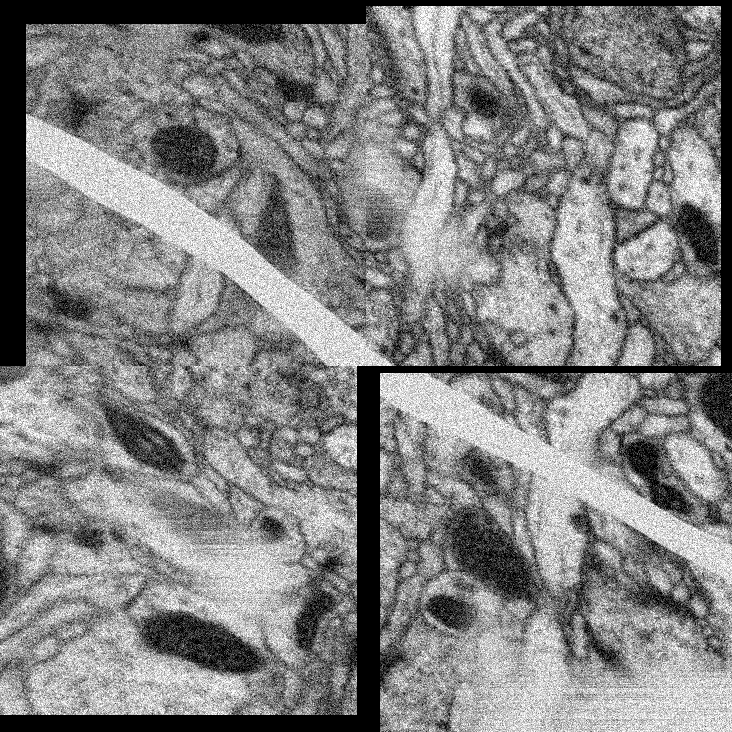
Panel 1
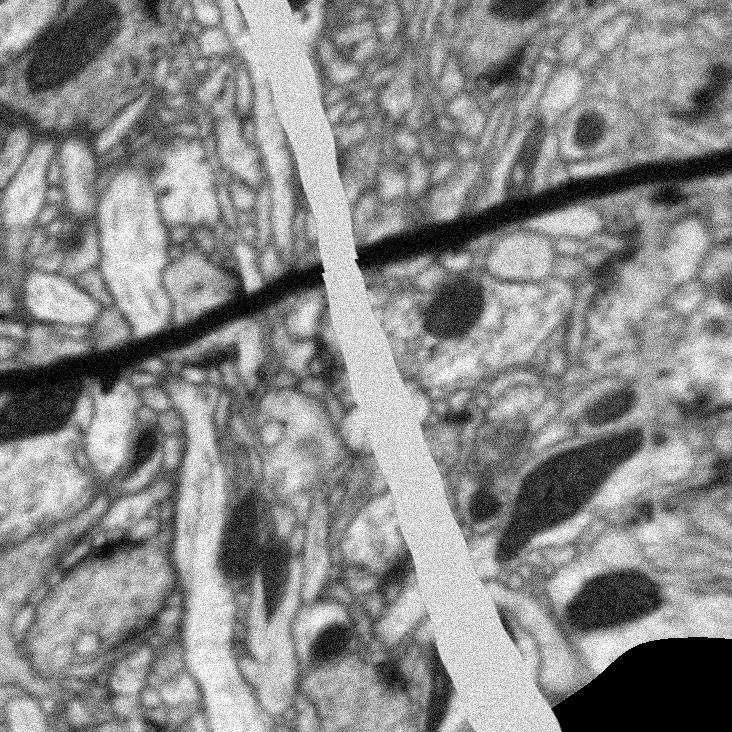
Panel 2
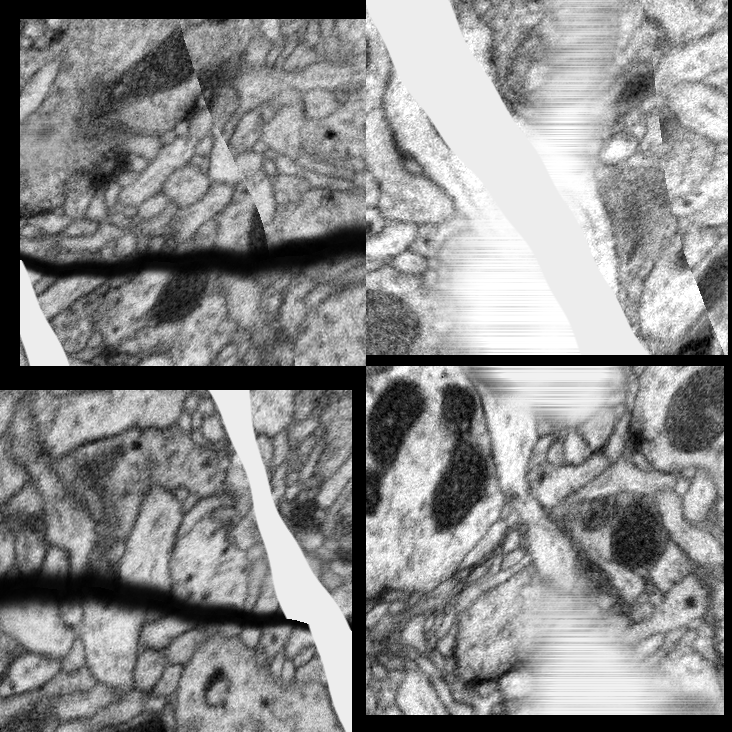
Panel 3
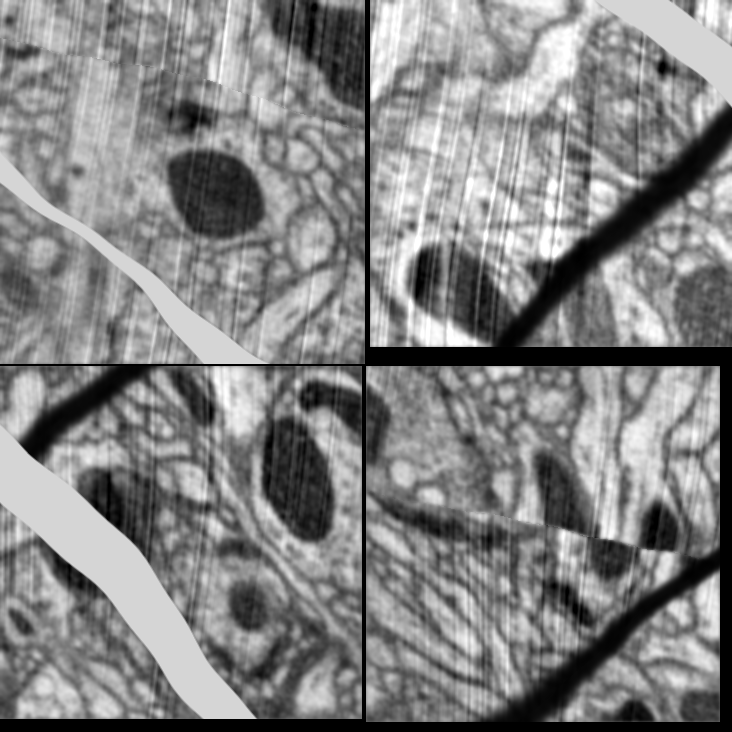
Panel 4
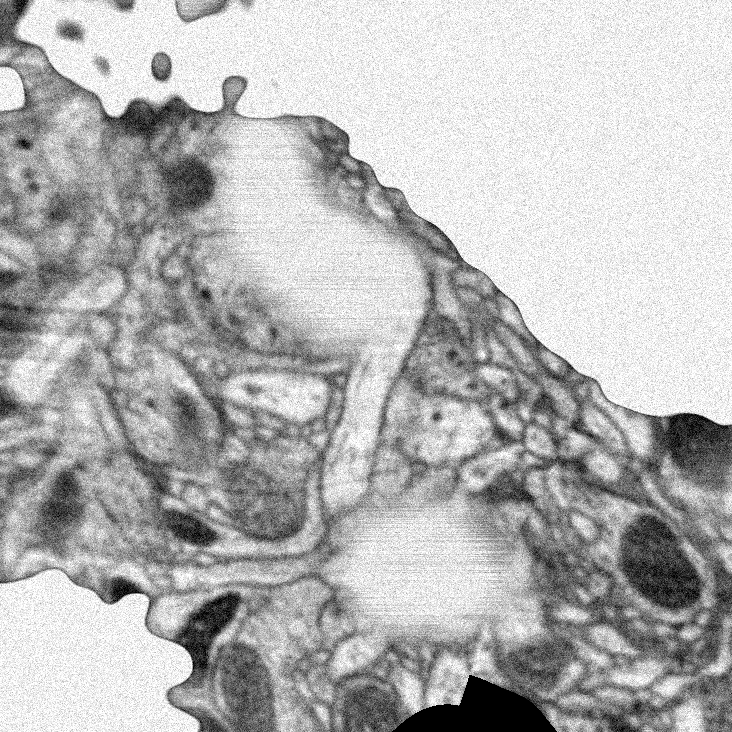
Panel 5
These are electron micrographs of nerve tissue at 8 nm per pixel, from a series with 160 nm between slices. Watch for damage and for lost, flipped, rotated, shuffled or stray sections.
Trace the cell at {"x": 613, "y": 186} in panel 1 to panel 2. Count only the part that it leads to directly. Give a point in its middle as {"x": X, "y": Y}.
{"x": 77, "y": 177}

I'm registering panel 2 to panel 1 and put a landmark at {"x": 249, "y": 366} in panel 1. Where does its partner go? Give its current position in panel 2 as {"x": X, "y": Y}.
{"x": 482, "y": 332}

